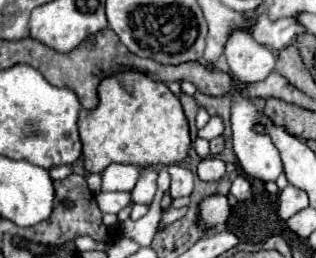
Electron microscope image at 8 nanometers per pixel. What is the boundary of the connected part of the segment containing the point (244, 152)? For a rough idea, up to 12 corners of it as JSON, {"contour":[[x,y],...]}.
{"contour":[[232,90],[232,144],[242,172],[262,182],[282,174],[260,98]]}

